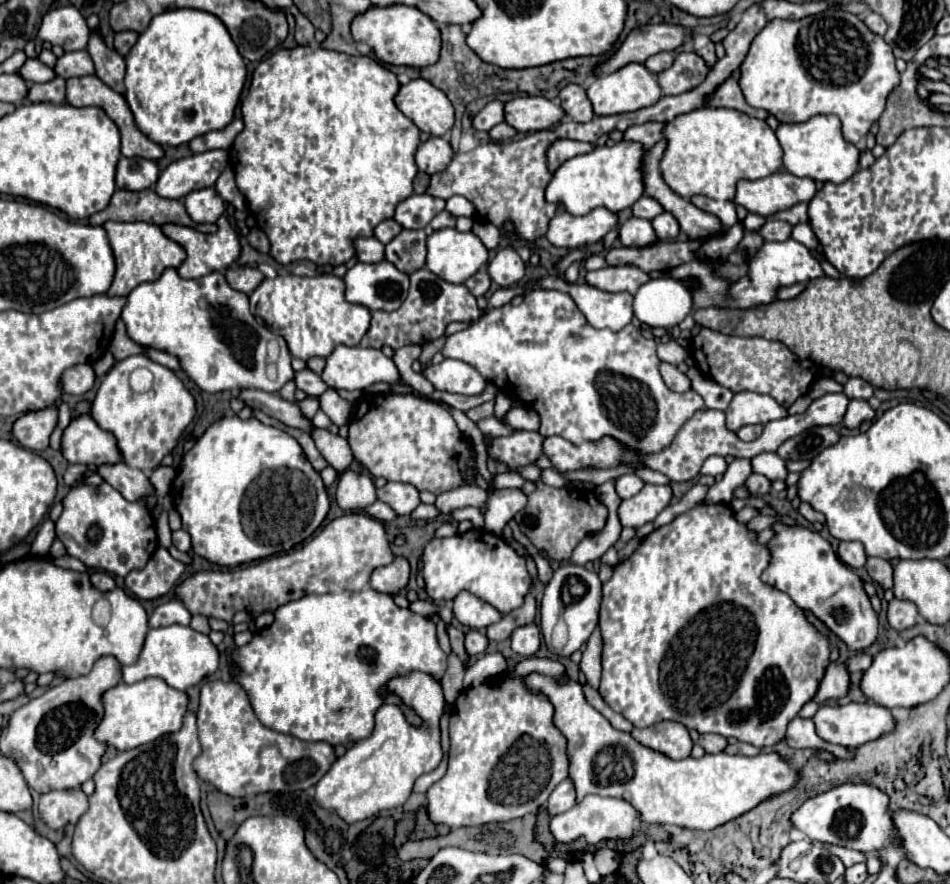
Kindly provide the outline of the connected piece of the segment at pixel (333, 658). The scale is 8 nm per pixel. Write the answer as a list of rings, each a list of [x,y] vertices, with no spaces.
[[[363,588],[359,592],[339,592],[339,594],[323,594],[323,596],[303,596],[295,602],[287,602],[283,606],[279,606],[275,612],[273,612],[275,620],[271,626],[255,632],[253,640],[241,648],[235,648],[233,654],[229,656],[231,660],[231,666],[235,666],[239,670],[237,676],[233,676],[235,682],[239,682],[239,686],[243,686],[243,690],[247,690],[247,696],[249,696],[249,702],[251,702],[251,708],[255,710],[255,716],[259,718],[259,722],[267,728],[273,728],[277,732],[283,732],[283,734],[291,734],[299,740],[305,740],[305,742],[327,742],[331,746],[337,746],[337,744],[353,744],[353,742],[359,742],[367,736],[371,736],[373,728],[375,728],[375,712],[379,710],[381,704],[395,704],[403,710],[407,722],[411,722],[411,726],[421,726],[423,720],[415,714],[415,710],[411,710],[409,706],[403,704],[403,700],[397,696],[397,694],[385,694],[381,696],[381,692],[385,690],[387,682],[391,678],[397,678],[397,676],[407,676],[411,674],[413,670],[417,672],[425,672],[425,674],[431,674],[435,680],[443,678],[445,670],[447,670],[447,654],[439,648],[439,642],[437,642],[437,628],[435,624],[429,620],[429,618],[423,618],[407,608],[399,608],[393,598],[389,594],[381,594],[381,592],[375,592],[373,588]]]

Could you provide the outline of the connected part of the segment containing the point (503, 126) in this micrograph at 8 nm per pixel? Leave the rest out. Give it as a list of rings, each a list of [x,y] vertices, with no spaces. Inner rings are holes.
[[[501,122],[501,124],[497,124],[497,126],[493,126],[493,128],[489,130],[489,136],[491,136],[493,140],[497,140],[497,142],[507,142],[507,140],[511,140],[515,134],[517,134],[517,130],[515,130],[513,126],[509,126],[507,122]]]

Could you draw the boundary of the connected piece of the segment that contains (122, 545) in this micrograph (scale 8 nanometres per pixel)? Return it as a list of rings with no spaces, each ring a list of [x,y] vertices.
[[[103,482],[101,486],[73,486],[71,492],[63,498],[63,512],[55,522],[55,534],[63,542],[69,556],[81,560],[87,568],[103,570],[115,576],[127,576],[131,570],[145,568],[145,564],[159,546],[155,520],[147,512],[145,504],[125,500],[107,482]]]

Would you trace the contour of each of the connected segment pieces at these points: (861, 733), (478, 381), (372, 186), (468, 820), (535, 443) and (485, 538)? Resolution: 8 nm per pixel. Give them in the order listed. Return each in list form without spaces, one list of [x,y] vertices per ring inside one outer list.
[[[851,702],[847,706],[821,706],[817,714],[813,716],[817,734],[831,742],[831,744],[841,744],[847,748],[859,748],[867,742],[873,742],[875,738],[881,738],[883,734],[891,734],[895,728],[895,718],[889,708],[883,708],[875,702]]]
[[[445,358],[437,366],[433,364],[425,366],[421,374],[435,386],[435,390],[443,390],[451,394],[475,396],[475,394],[481,394],[487,384],[473,366],[451,358]]]
[[[315,44],[295,46],[293,50],[277,50],[275,54],[271,54],[269,58],[259,62],[259,66],[253,72],[247,98],[241,104],[245,128],[235,138],[235,142],[229,150],[229,158],[231,158],[233,170],[235,170],[237,186],[243,192],[243,196],[247,198],[249,210],[257,218],[257,226],[267,234],[267,238],[271,242],[269,254],[275,262],[291,264],[297,260],[311,260],[317,266],[345,264],[355,254],[355,244],[353,244],[355,238],[373,236],[375,226],[387,218],[393,218],[395,206],[413,194],[413,178],[417,174],[415,150],[419,146],[419,128],[407,116],[403,116],[401,110],[395,106],[393,98],[397,96],[397,92],[399,92],[397,76],[391,70],[387,70],[385,66],[381,66],[379,62],[371,60],[369,56],[349,56],[349,54],[325,50]]]
[[[525,658],[515,664],[511,676],[501,676],[497,680],[483,682],[475,688],[467,688],[459,694],[451,708],[449,718],[449,768],[445,776],[427,790],[427,810],[435,824],[447,824],[451,828],[459,826],[481,826],[487,822],[507,822],[521,818],[529,812],[537,812],[541,804],[547,802],[551,790],[567,778],[569,758],[567,758],[567,738],[553,724],[553,704],[547,696],[533,692],[525,686],[523,678],[531,672],[555,678],[559,684],[567,682],[567,670],[561,662],[551,658]]]
[[[515,432],[511,436],[491,440],[487,454],[511,468],[529,466],[543,454],[541,442],[543,436],[539,432]]]
[[[473,528],[451,538],[433,538],[425,546],[421,560],[421,574],[425,578],[427,594],[433,600],[453,600],[461,590],[467,590],[495,606],[501,614],[509,614],[511,610],[519,608],[525,594],[531,592],[531,576],[525,560],[491,532]]]

